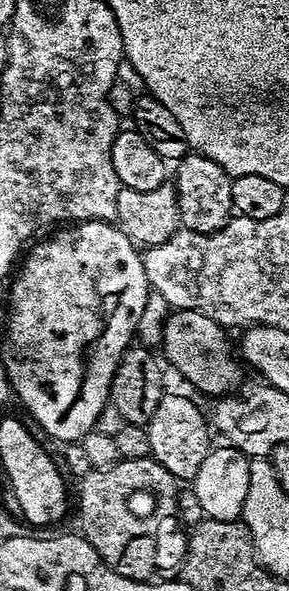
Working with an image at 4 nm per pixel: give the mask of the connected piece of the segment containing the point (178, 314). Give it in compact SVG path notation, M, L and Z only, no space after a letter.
M174 311L168 315L163 325L160 347L161 350L166 350L165 362L170 362L196 390L215 394L216 397L226 397L241 381L243 371L239 356L235 348L234 351L230 348L230 339L226 335L229 335L227 328L212 321L212 317L204 317L204 313Z

